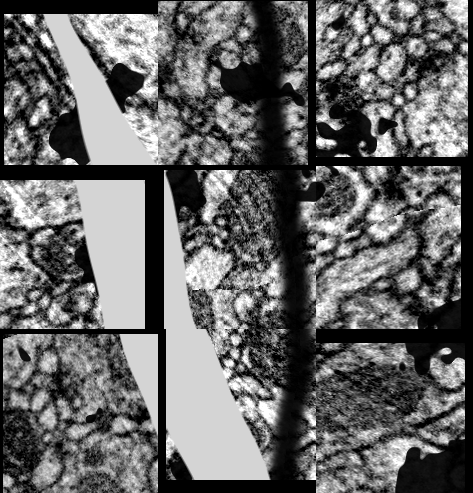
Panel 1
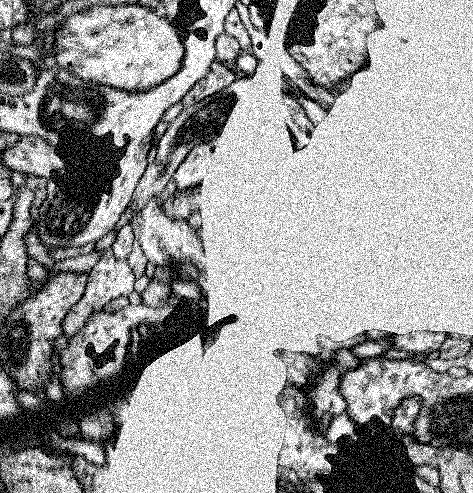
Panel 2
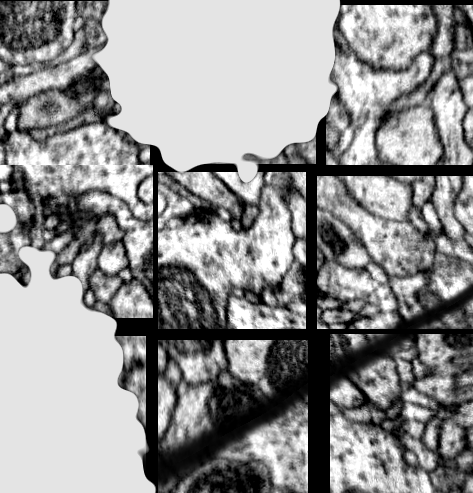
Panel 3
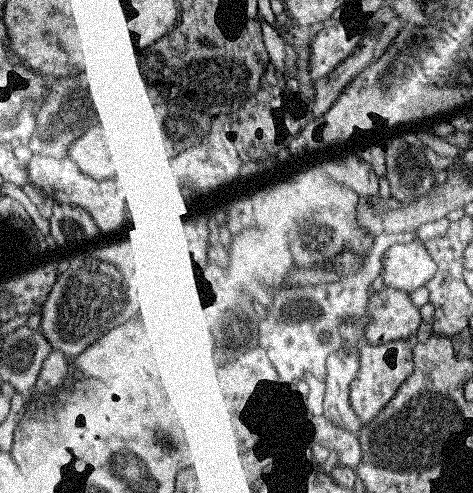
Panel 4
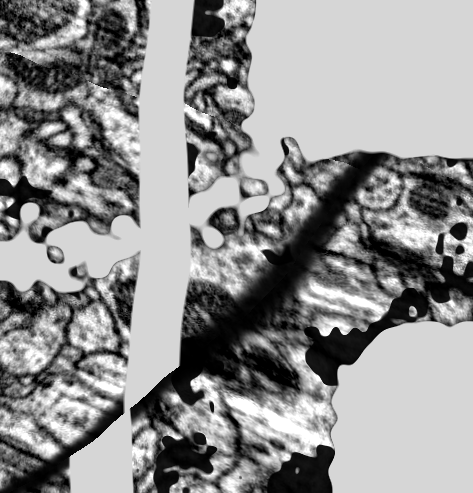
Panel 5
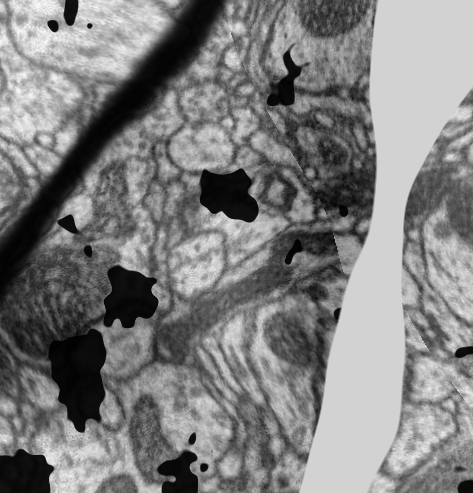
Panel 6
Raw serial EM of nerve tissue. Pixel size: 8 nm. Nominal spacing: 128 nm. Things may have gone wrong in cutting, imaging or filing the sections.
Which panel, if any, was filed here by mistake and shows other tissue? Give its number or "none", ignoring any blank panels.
1

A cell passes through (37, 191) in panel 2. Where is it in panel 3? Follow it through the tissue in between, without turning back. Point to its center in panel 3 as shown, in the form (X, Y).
(420, 192)

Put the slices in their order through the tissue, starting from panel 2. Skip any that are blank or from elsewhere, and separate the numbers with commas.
2, 3, 5, 4, 6

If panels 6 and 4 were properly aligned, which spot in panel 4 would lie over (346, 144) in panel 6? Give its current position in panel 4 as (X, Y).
(426, 151)

